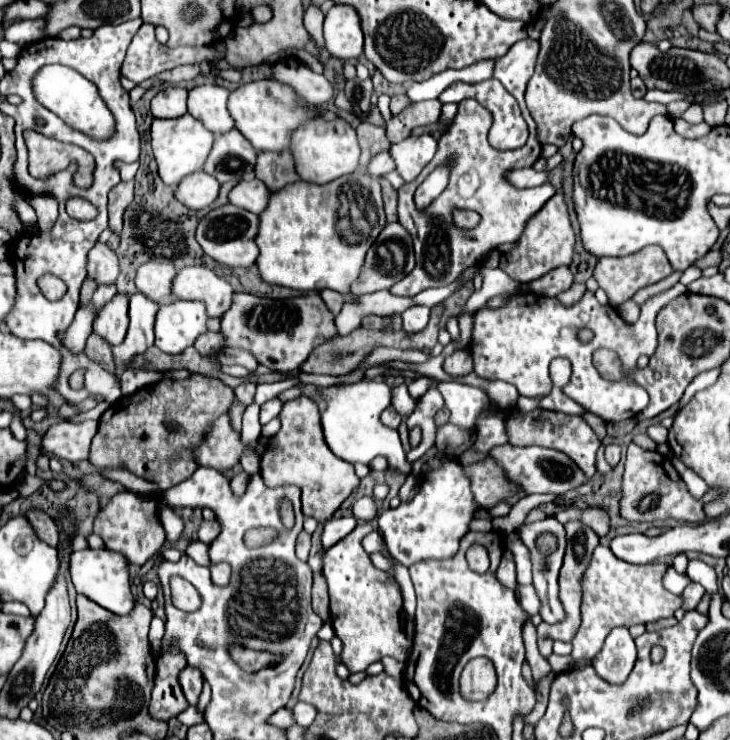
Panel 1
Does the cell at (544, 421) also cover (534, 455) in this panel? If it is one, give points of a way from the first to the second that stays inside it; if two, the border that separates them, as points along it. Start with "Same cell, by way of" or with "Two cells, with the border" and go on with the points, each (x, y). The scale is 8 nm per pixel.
Two cells, with the border (509, 443), (512, 446), (519, 447), (534, 445), (560, 450), (560, 452), (564, 452), (564, 454), (572, 458), (584, 471), (584, 474), (586, 474)

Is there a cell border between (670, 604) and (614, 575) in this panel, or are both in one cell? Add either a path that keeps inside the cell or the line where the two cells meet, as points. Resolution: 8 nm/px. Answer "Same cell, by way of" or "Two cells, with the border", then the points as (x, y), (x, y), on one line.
Same cell, by way of (637, 606)

